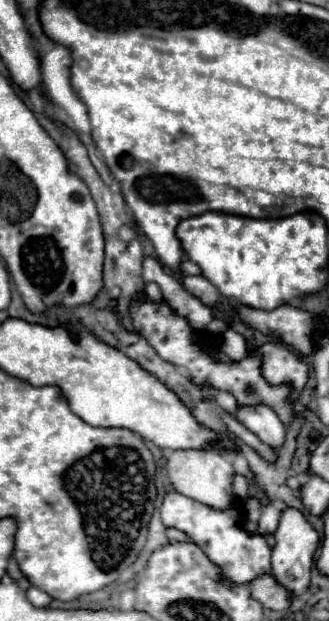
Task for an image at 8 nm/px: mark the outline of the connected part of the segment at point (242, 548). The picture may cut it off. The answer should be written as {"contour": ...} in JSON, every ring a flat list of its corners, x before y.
{"contour":[[172,491,164,499,160,515,162,515,162,523,166,527,176,527,176,529,182,529,184,533,188,533,194,539,194,543,200,549,204,549,208,559,222,567,224,577,232,577,232,581,236,581,238,585,248,585,248,581,252,581,252,577,256,577,256,573,270,573,270,553,272,551,262,535,248,535,242,529,242,511,238,505,236,507,232,505,228,511,220,513,216,509,208,509,206,505,192,501,190,497,184,497,184,495]]}

